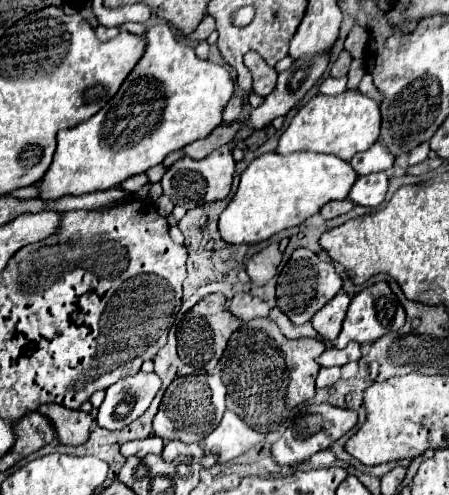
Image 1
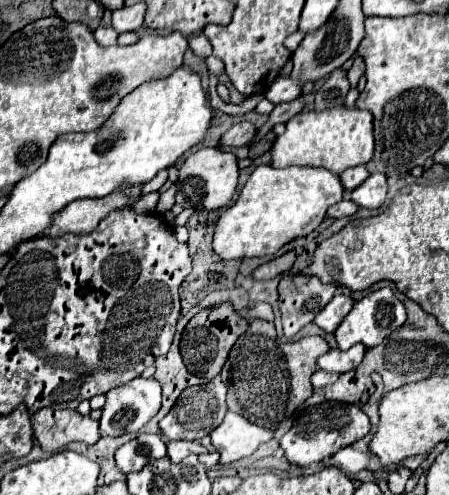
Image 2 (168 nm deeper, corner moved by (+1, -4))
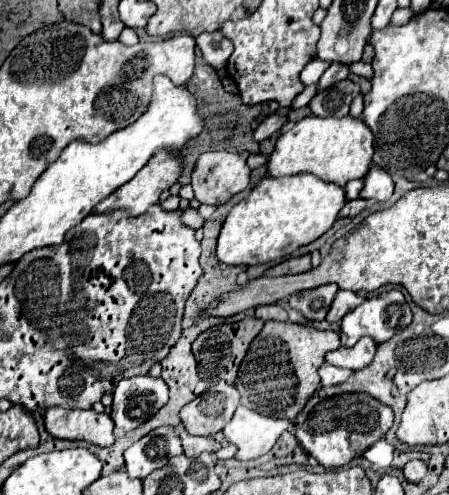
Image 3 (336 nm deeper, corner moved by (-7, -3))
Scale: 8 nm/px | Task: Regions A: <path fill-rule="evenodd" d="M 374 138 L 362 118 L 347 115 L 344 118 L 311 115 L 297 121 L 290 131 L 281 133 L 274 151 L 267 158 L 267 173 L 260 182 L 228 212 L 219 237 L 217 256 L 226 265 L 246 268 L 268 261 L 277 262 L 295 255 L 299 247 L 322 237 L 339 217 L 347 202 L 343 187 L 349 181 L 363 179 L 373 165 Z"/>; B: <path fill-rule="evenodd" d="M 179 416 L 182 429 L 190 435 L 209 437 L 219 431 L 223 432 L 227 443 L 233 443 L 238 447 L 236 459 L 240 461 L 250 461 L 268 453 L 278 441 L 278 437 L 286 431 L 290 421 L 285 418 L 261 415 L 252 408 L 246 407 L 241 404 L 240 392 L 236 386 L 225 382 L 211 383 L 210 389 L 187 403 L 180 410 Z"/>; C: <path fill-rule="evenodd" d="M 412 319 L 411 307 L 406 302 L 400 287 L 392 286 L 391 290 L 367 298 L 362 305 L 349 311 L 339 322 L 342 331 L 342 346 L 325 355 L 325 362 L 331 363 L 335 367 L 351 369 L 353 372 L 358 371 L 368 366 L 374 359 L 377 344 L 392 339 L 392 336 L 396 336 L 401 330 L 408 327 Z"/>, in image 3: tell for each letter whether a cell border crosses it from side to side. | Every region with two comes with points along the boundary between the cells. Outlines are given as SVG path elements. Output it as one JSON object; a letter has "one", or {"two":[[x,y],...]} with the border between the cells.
{"A":{"two":[[264,174],[284,176],[307,172],[342,188]]},"B":{"two":[[240,403],[231,418],[221,428],[222,431]]},"C":{"two":[[376,344],[367,335],[360,338],[352,346],[342,345]]}}

